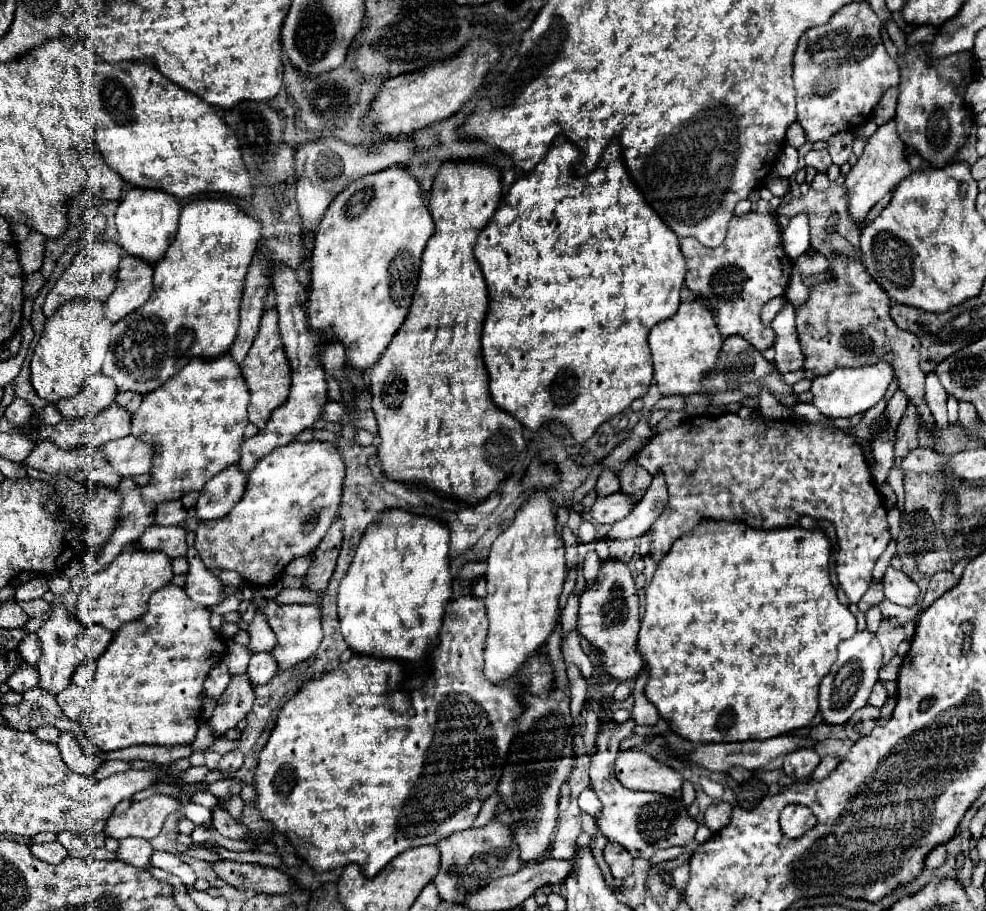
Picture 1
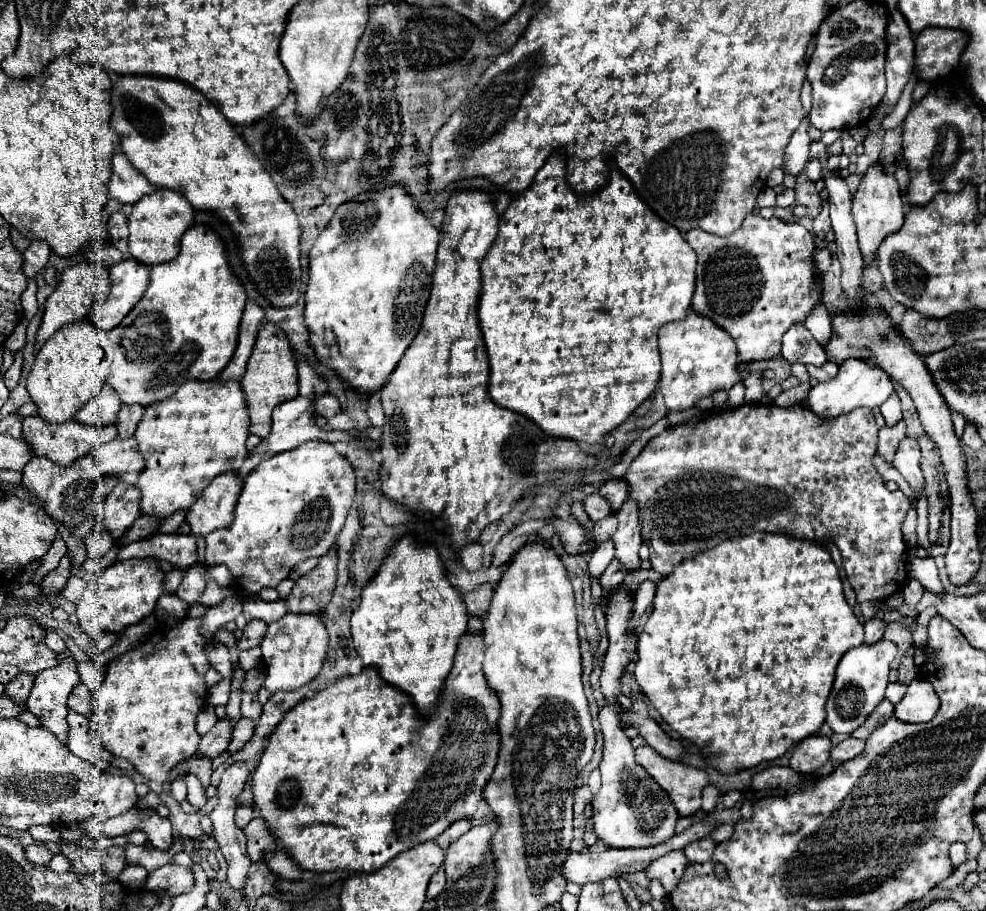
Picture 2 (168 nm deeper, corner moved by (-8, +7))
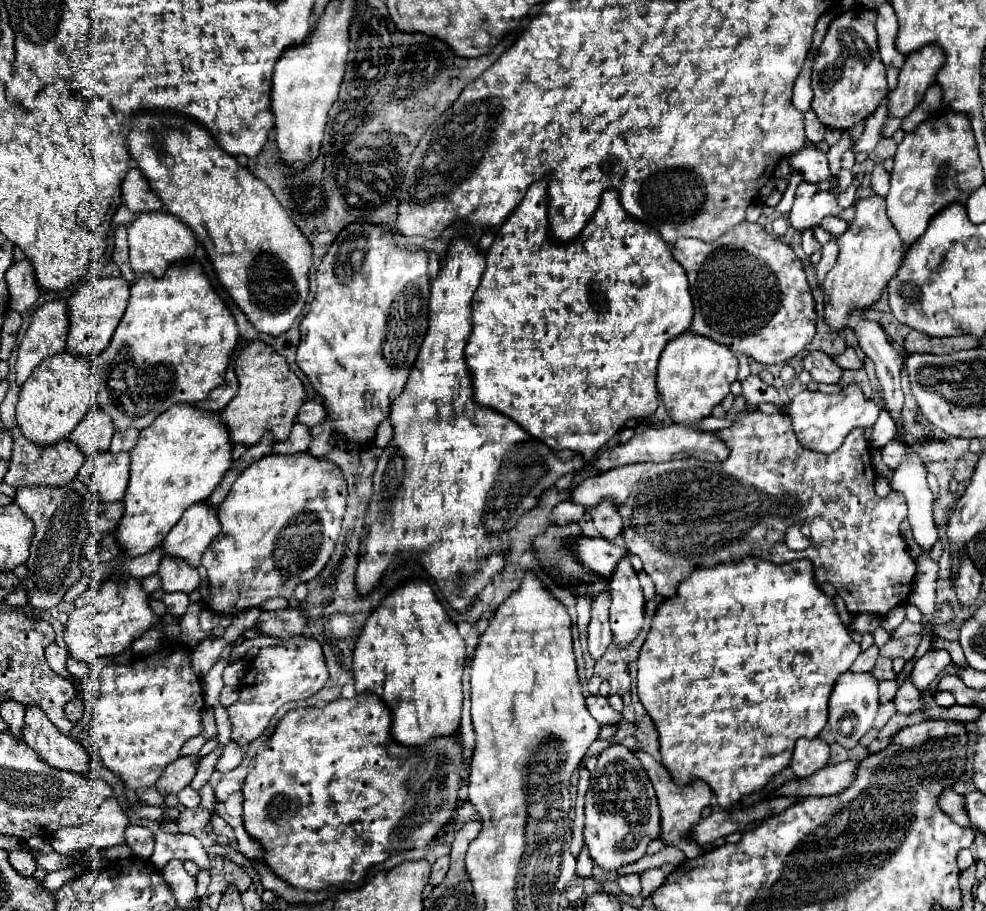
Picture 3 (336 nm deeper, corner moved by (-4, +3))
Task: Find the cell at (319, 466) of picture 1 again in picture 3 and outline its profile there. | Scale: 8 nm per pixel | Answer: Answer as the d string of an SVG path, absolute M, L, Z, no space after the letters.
M308 451L294 455L266 455L246 467L224 503L218 507L222 531L202 555L202 565L206 567L210 581L210 609L216 613L240 613L260 607L272 597L290 599L298 583L314 579L326 567L340 535L346 501L348 489L340 467L314 457Z

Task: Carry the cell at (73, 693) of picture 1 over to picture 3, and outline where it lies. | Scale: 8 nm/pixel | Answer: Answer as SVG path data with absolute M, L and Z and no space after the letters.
M80 695L72 697L72 699L66 703L64 711L66 711L66 717L68 717L72 723L76 723L76 721L82 717L82 697L80 697Z

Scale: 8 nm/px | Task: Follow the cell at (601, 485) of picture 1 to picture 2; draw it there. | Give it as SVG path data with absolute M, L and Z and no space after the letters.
M612 479L612 481L606 481L598 493L606 497L606 501L612 507L612 515L616 515L616 511L622 507L622 501L626 501L628 497L628 487L626 487L626 481Z

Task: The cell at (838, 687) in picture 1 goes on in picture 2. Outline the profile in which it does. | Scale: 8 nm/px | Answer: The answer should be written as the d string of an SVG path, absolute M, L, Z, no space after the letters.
M882 639L874 645L860 645L850 649L838 669L836 669L836 681L834 687L830 691L828 703L826 703L826 723L832 727L834 733L844 733L844 735L852 735L854 729L858 729L866 717L876 709L876 705L884 699L884 691L888 685L888 673L890 673L890 663L894 661L898 649L894 643Z

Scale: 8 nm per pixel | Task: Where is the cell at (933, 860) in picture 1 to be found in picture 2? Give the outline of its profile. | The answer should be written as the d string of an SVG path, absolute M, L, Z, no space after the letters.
M954 843L950 847L950 859L952 859L952 865L958 867L966 861L966 843Z

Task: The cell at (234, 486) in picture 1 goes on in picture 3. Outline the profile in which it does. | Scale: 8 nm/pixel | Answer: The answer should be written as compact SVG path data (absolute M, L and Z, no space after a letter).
M198 501L184 511L182 519L166 535L162 545L164 555L186 559L190 565L198 567L202 553L218 533L218 509L206 501Z

